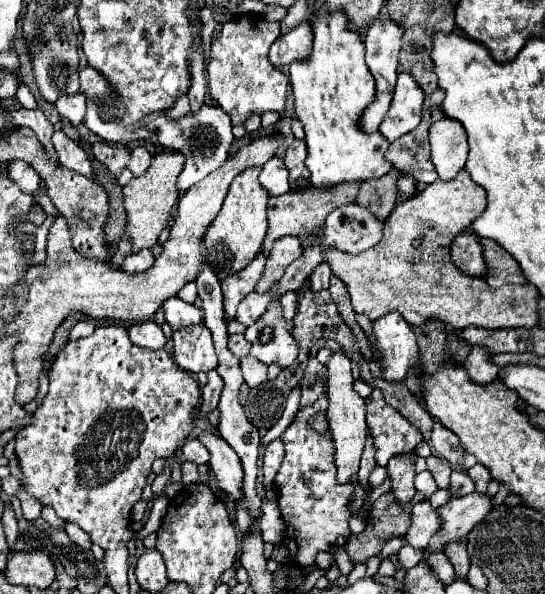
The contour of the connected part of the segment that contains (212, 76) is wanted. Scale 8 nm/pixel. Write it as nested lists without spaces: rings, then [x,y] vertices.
[[[238,16],[222,24],[212,44],[206,74],[210,96],[232,118],[232,126],[244,124],[250,114],[264,114],[270,110],[278,114],[284,112],[288,80],[268,60],[268,50],[278,36],[280,22],[270,22],[262,16]]]

